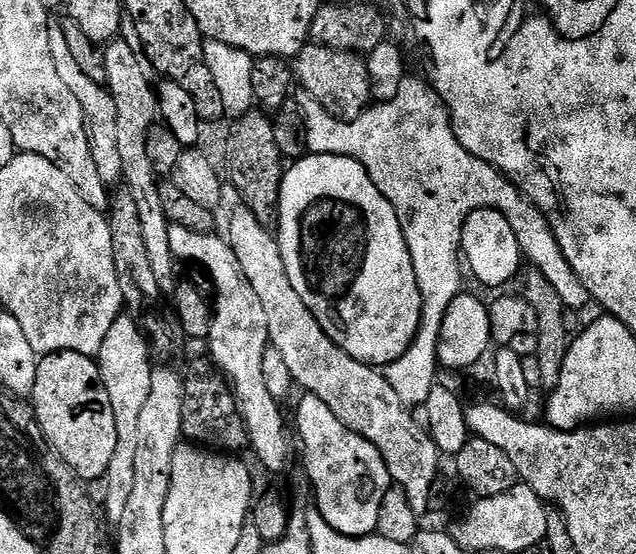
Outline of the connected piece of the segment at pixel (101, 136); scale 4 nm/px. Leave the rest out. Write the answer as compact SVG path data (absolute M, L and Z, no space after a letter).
M49 21L49 52L53 52L53 65L61 75L61 80L68 86L69 92L77 96L77 101L81 104L81 112L85 112L87 135L91 141L93 164L97 164L97 176L101 176L101 180L107 187L118 187L123 182L123 169L121 155L117 149L117 107L113 105L113 96L106 86L89 80L89 76L81 72L75 57L69 52L69 43L65 40L62 21Z

